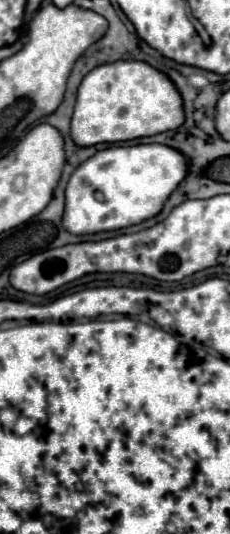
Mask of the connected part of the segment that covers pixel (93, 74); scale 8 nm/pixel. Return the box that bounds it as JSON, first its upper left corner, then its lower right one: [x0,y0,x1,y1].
[71,61,183,147]

